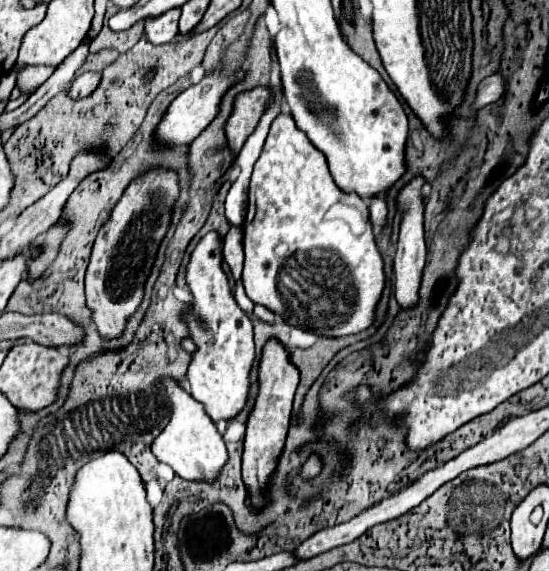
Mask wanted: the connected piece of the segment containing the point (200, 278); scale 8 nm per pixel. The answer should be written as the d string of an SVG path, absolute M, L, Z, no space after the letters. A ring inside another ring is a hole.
M208 231L194 247L186 267L186 283L192 293L192 303L186 305L180 319L186 323L188 335L196 345L186 373L190 395L204 405L212 421L230 419L240 413L248 397L248 373L254 363L254 331L252 317L236 303L228 275L222 269L222 237L218 231Z

